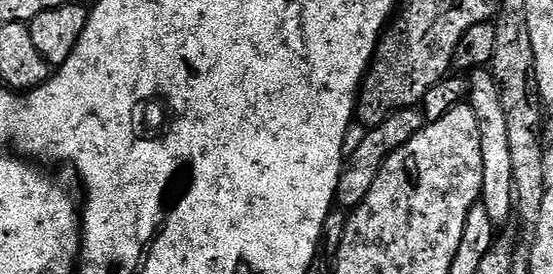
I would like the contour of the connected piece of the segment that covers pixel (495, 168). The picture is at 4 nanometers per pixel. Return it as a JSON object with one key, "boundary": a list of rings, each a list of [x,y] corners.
{"boundary":[[[487,68],[477,69],[471,74],[468,81],[467,104],[472,106],[474,119],[478,119],[478,135],[482,135],[482,193],[480,203],[486,207],[490,219],[497,225],[509,222],[510,217],[498,217],[498,191],[506,191],[506,197],[512,197],[513,193],[513,168],[510,156],[510,135],[506,128],[506,111],[502,111],[502,95],[498,91],[498,83],[494,75]]]}

